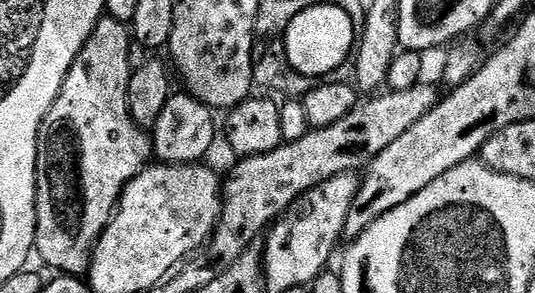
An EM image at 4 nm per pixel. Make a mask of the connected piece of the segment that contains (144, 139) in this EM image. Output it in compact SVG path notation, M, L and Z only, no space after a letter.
M105 16L101 18L100 23L90 32L82 52L74 60L50 112L40 123L40 135L38 136L38 156L36 157L36 245L35 253L40 254L40 258L49 266L64 276L84 276L87 275L88 268L92 264L92 253L102 236L102 232L112 221L112 215L115 214L117 206L120 204L120 194L124 186L131 180L135 174L140 173L145 166L149 165L150 159L154 154L154 147L149 131L130 116L128 111L128 81L133 70L130 68L130 46L134 41L132 31L127 21L121 20L115 16Z

